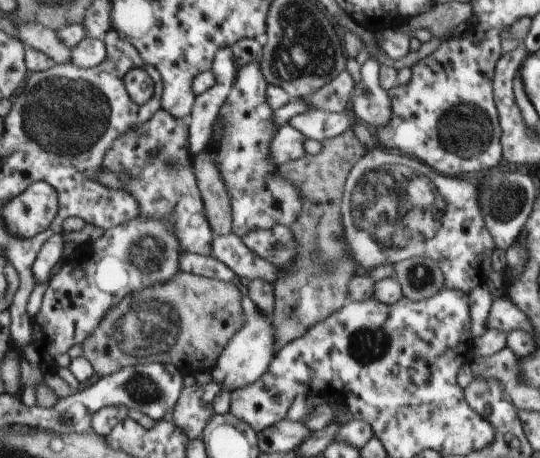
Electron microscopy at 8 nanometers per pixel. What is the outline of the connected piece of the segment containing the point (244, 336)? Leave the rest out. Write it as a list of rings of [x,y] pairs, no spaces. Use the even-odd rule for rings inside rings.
[[[250,296],[242,297],[242,309],[244,311],[244,327],[239,334],[227,344],[223,356],[220,357],[218,366],[208,376],[216,383],[220,383],[228,392],[241,389],[260,379],[268,370],[273,357],[276,355],[276,335],[272,327],[271,317],[260,313]]]

